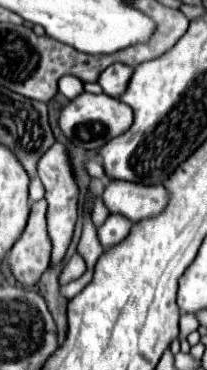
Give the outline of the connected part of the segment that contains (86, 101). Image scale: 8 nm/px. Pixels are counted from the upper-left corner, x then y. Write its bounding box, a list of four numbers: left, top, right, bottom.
[60,94,132,150]

